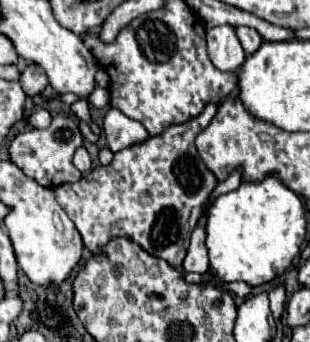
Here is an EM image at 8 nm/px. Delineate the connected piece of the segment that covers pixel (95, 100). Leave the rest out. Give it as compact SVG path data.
M95 87L95 91L89 95L89 103L91 103L93 107L97 107L97 109L105 107L105 105L109 103L109 93L107 93L107 89Z

